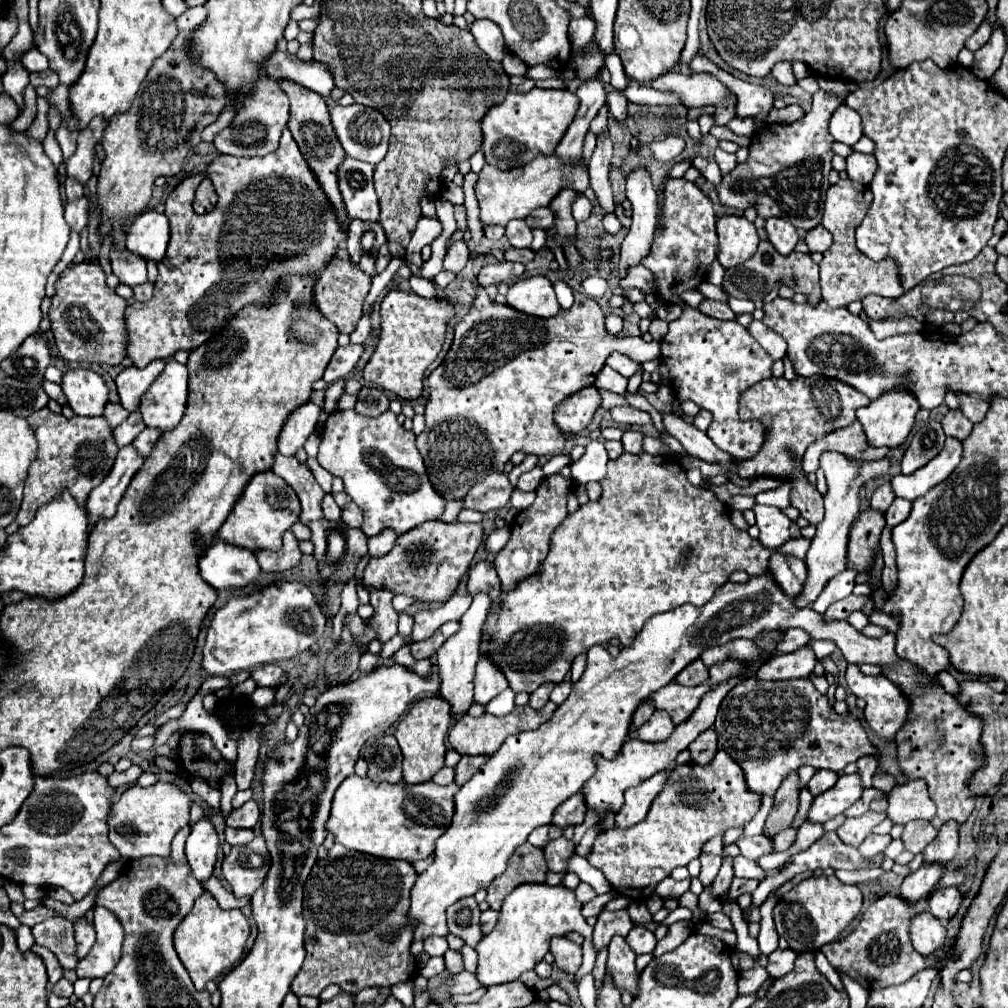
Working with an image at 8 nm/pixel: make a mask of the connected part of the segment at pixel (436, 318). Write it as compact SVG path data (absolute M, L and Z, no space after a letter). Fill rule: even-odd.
M390 290L380 304L380 340L364 366L364 380L372 386L394 392L402 400L420 398L424 372L442 350L446 326L454 314L454 306L440 298L422 298L414 292Z

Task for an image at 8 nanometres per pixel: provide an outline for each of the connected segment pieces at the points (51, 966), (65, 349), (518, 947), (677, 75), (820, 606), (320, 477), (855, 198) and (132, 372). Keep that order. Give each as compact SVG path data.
M38 944L32 946L32 952L38 954L38 956L44 960L46 970L48 970L48 980L50 980L50 984L56 984L56 982L62 978L62 966L60 966L58 958L56 958L48 948L42 948L42 946L38 946Z
M82 262L74 268L66 268L56 282L56 296L50 306L52 334L62 358L86 364L120 364L126 356L126 306L128 302L108 288L100 264Z
M522 884L512 894L504 898L500 908L498 922L490 934L486 934L478 946L478 970L476 978L482 988L490 988L496 984L506 984L520 978L524 972L532 970L550 950L550 940L554 936L564 936L568 932L578 932L584 937L582 947L582 965L575 974L575 985L578 985L584 974L594 968L597 950L593 946L592 926L586 924L580 914L582 904L576 900L572 890L564 886L548 886L548 884Z
M670 70L664 76L658 76L650 82L654 90L674 92L686 108L697 108L712 105L716 108L716 124L728 124L736 116L736 96L728 94L728 88L714 74L682 74L678 70Z
M844 570L844 572L840 572L840 576L834 576L828 584L826 584L826 588L824 588L824 592L822 592L822 596L818 598L818 602L816 604L812 604L812 608L818 612L818 614L822 614L832 602L838 602L840 598L846 598L848 594L852 594L852 588L854 588L854 578L856 578L856 574L858 572L854 572L854 570Z
M308 458L306 464L308 464L308 468L312 470L316 482L322 486L322 490L324 490L324 492L330 492L330 486L332 486L332 474L330 474L328 470L324 470L324 468L318 464L316 458Z
M840 180L838 184L828 188L822 226L832 234L834 242L823 253L823 259L819 263L819 274L822 296L830 306L846 306L854 300L866 298L868 294L878 294L884 298L898 298L904 294L904 290L900 288L900 276L896 276L896 264L892 264L890 260L876 264L856 248L854 230L866 216L870 202L872 192L864 184L856 184L852 180Z
M152 360L146 368L124 368L118 376L116 376L116 386L118 386L118 394L120 394L120 404L124 404L124 408L128 408L128 412L138 410L140 404L140 396L150 388L150 384L156 380L156 376L164 370L166 362L164 360Z

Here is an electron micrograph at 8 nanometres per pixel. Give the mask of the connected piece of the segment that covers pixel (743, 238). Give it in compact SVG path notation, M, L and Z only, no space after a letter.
M724 216L718 222L718 256L716 260L724 268L740 266L750 260L758 248L758 234L752 222L744 216Z

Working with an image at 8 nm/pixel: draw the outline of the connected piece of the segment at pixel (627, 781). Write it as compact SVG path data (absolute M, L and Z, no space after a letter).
M764 630L764 632L760 632L760 636L756 636L754 644L756 644L758 650L764 652L764 654L760 654L760 658L756 658L756 660L746 660L746 662L744 662L744 672L740 672L738 676L730 678L728 682L718 684L718 686L712 688L708 694L704 694L704 698L702 698L702 702L698 704L696 712L692 712L692 716L690 716L688 720L684 720L684 724L676 726L676 730L672 732L670 738L666 738L666 740L662 740L662 742L644 742L644 740L640 740L640 738L632 738L632 740L624 742L624 746L620 748L620 754L618 754L614 760L596 758L596 774L594 774L594 776L584 784L584 788L582 788L582 796L584 796L586 808L596 810L598 820L602 820L608 812L614 812L614 814L616 814L616 812L620 812L620 808L622 808L622 804L624 804L624 792L626 792L630 786L636 786L636 784L644 782L646 778L654 776L656 772L674 768L674 766L676 766L676 756L678 756L678 752L686 750L688 744L690 744L692 740L696 740L698 734L702 734L704 730L712 728L712 724L714 724L714 720L716 720L716 714L718 714L718 708L720 708L720 702L724 700L724 696L726 696L738 682L742 682L744 678L750 678L750 676L758 670L758 666L760 666L762 662L766 662L768 658L772 658L772 656L778 654L778 652L776 652L776 646L778 646L778 642L782 640L782 634L784 634L784 630Z

